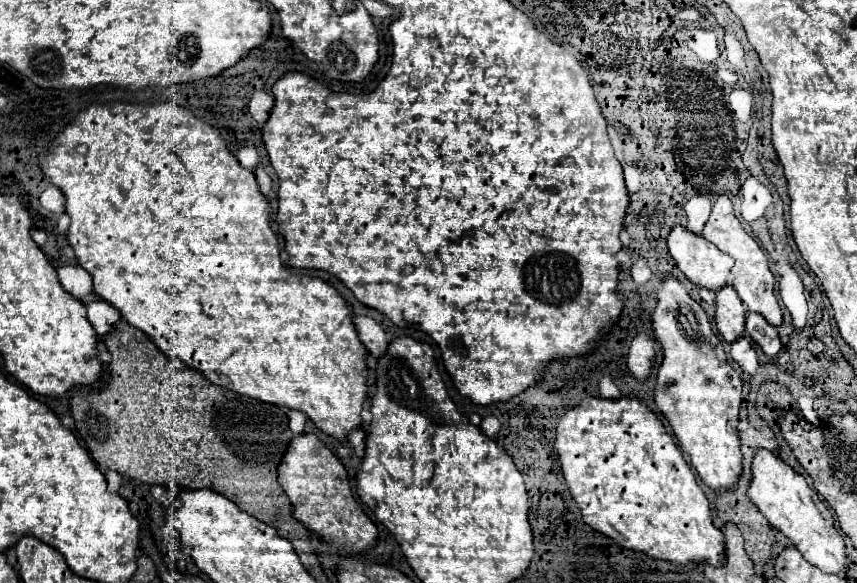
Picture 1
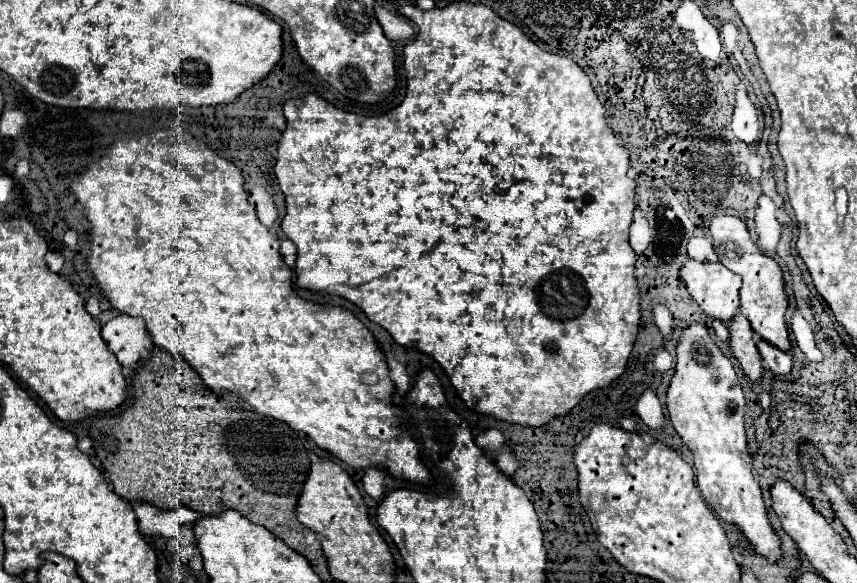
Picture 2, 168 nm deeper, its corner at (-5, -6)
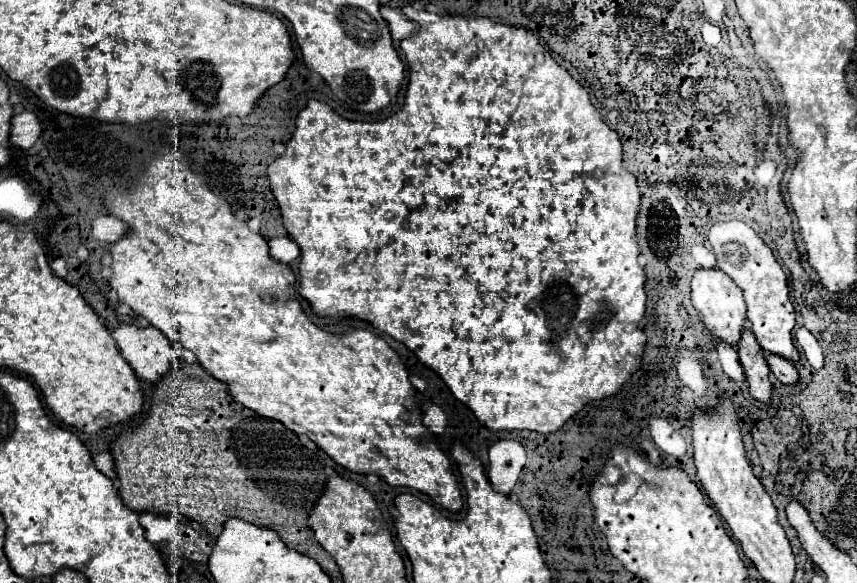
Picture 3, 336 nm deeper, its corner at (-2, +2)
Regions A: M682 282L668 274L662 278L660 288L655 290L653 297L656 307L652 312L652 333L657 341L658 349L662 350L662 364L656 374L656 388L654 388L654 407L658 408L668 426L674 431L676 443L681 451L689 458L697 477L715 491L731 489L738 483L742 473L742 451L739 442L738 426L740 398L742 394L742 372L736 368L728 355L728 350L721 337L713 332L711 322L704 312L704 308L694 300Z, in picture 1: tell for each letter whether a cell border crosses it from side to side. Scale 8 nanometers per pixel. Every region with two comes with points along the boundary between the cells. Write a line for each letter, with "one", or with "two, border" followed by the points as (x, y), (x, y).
A: one

